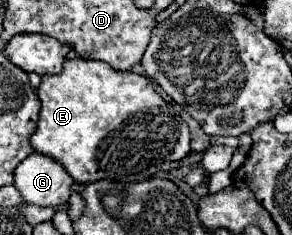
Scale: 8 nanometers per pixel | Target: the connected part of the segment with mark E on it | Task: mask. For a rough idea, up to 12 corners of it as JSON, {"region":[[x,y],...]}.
{"region":[[42,76],[36,152],[80,184],[190,152],[148,76]]}

